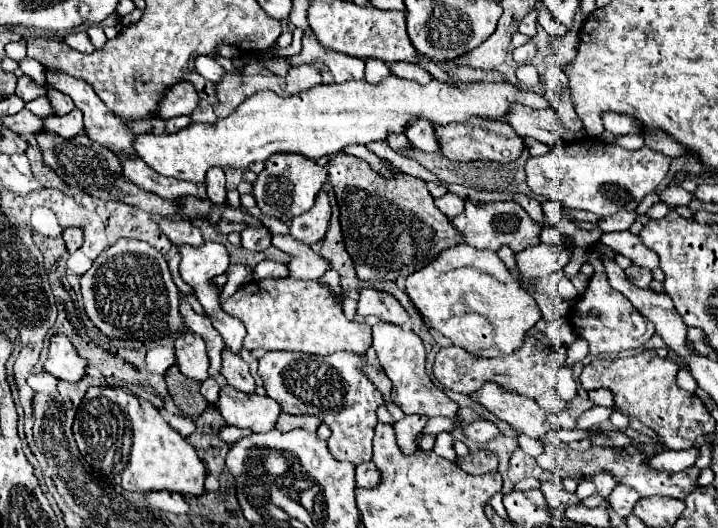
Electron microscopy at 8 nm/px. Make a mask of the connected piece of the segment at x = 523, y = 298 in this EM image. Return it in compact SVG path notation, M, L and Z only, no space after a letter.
M457 244L439 258L413 272L405 290L429 328L451 338L453 344L483 358L511 354L523 346L525 334L541 320L541 312L519 280L491 250Z

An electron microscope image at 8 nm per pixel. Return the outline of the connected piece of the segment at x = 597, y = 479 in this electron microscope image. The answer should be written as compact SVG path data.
M601 472L601 474L593 476L593 482L597 486L597 494L599 496L607 496L607 492L611 492L617 486L617 482L615 482L611 472Z

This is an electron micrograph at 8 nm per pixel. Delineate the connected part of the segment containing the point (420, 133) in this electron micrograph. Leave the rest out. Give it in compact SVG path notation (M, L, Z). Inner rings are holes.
M415 122L415 126L411 126L405 136L411 140L413 148L419 148L423 152L437 152L441 148L435 128L429 122Z

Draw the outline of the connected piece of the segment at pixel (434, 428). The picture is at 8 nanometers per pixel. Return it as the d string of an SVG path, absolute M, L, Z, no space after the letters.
M437 416L437 418L429 418L427 420L427 424L425 424L425 428L421 430L421 434L415 438L415 444L419 444L419 440L421 440L421 436L423 434L439 434L439 432L451 432L451 430L455 430L455 428L459 428L453 420L449 420L449 418L441 418L441 416Z

